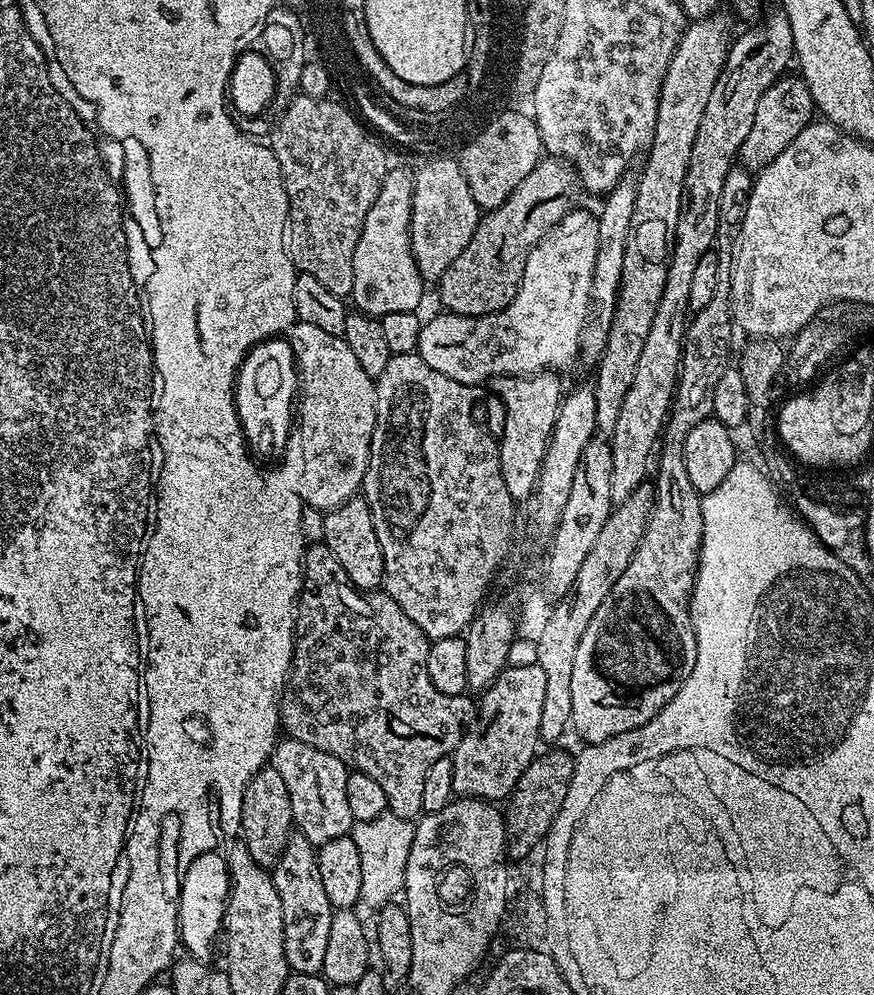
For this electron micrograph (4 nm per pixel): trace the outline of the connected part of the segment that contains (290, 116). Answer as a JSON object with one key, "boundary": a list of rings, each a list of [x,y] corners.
{"boundary":[[[297,94],[287,101],[284,113],[272,132],[270,147],[274,158],[278,158],[278,166],[282,170],[282,178],[288,195],[288,222],[286,225],[286,247],[297,273],[305,272],[310,278],[318,278],[330,294],[341,298],[351,297],[352,287],[356,284],[354,274],[354,250],[358,246],[358,238],[362,234],[362,226],[366,222],[366,214],[370,206],[374,206],[374,198],[378,198],[378,190],[382,190],[382,182],[390,167],[388,156],[373,133],[357,128],[349,115],[341,112],[332,104],[322,104],[318,98],[310,98]]]}

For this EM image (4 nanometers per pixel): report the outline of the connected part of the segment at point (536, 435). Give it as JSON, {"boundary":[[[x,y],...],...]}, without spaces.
{"boundary":[[[545,370],[532,376],[501,376],[494,387],[504,403],[504,437],[499,437],[500,473],[513,501],[520,502],[533,495],[540,481],[540,467],[556,425],[562,391],[555,371]]]}

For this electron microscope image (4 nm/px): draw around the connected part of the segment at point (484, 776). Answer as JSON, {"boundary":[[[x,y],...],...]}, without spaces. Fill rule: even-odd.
{"boundary":[[[535,662],[515,664],[500,672],[493,684],[479,693],[476,719],[451,755],[453,793],[457,797],[503,801],[511,796],[518,778],[538,755],[546,675]]]}

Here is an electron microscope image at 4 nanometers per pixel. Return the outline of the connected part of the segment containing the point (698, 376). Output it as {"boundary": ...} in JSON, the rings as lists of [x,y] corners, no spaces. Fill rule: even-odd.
{"boundary":[[[733,166],[726,174],[719,199],[718,230],[715,234],[715,251],[718,262],[718,286],[714,298],[702,306],[689,319],[684,332],[684,342],[680,353],[680,370],[676,382],[675,395],[662,431],[662,443],[658,448],[658,459],[654,464],[654,503],[652,517],[648,519],[648,529],[640,539],[638,550],[630,558],[630,566],[622,570],[622,578],[614,582],[606,602],[598,606],[598,614],[590,618],[586,634],[578,642],[574,670],[571,672],[571,705],[573,707],[571,727],[576,728],[585,745],[601,744],[618,734],[638,730],[650,722],[678,694],[686,682],[690,670],[694,670],[696,657],[696,635],[692,625],[692,615],[688,609],[692,588],[696,584],[696,566],[700,563],[700,543],[702,542],[701,493],[694,490],[694,482],[686,474],[684,447],[686,434],[698,426],[698,422],[709,419],[714,410],[714,385],[718,383],[721,371],[729,367],[728,339],[734,332],[732,306],[728,303],[732,259],[736,243],[740,239],[741,222],[745,218],[749,194],[752,192],[753,175],[742,166]]]}

